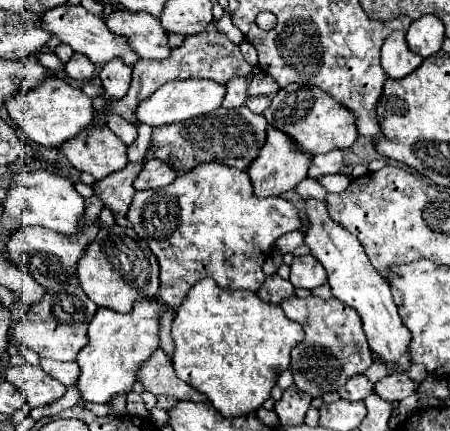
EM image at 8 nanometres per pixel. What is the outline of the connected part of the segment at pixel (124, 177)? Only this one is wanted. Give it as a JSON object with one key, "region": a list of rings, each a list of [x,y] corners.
{"region":[[[144,161],[130,163],[122,171],[110,173],[108,177],[92,183],[94,195],[104,203],[104,207],[108,207],[112,211],[116,223],[122,227],[130,225],[130,221],[126,219],[126,211],[130,207],[132,195],[136,193],[132,187],[132,181],[140,173],[142,165],[144,165]]]}

